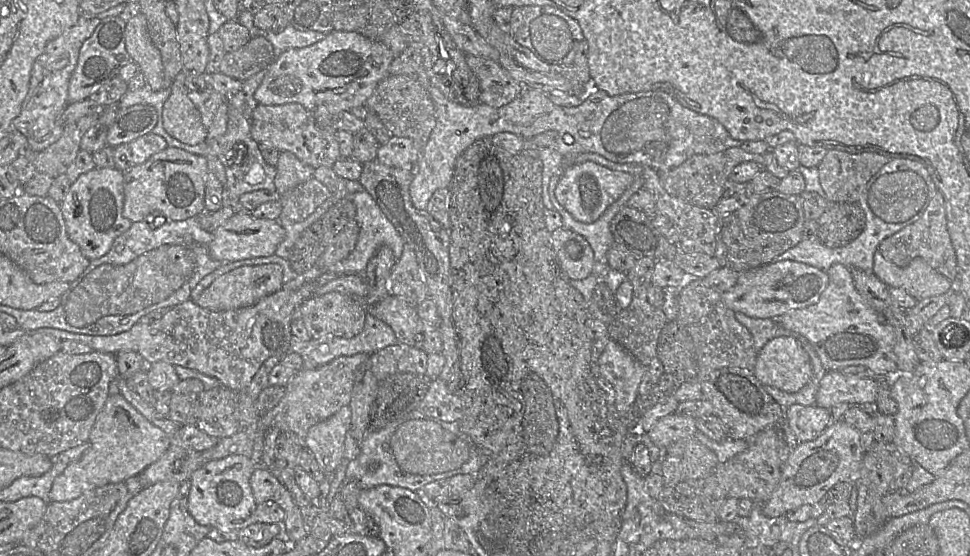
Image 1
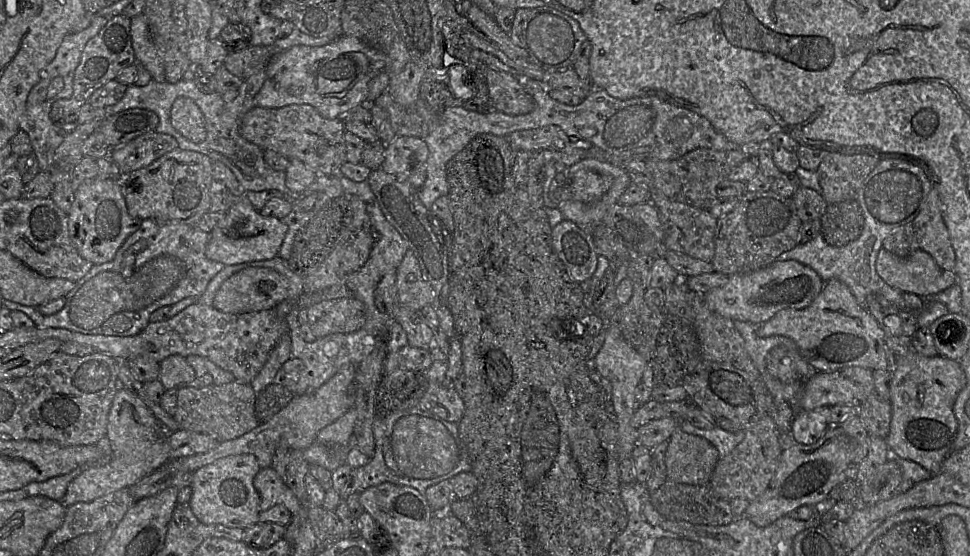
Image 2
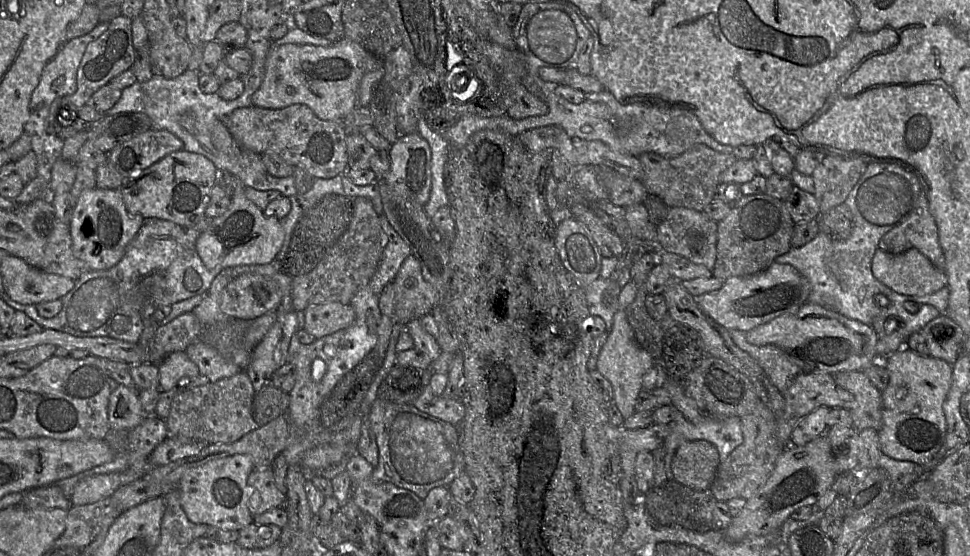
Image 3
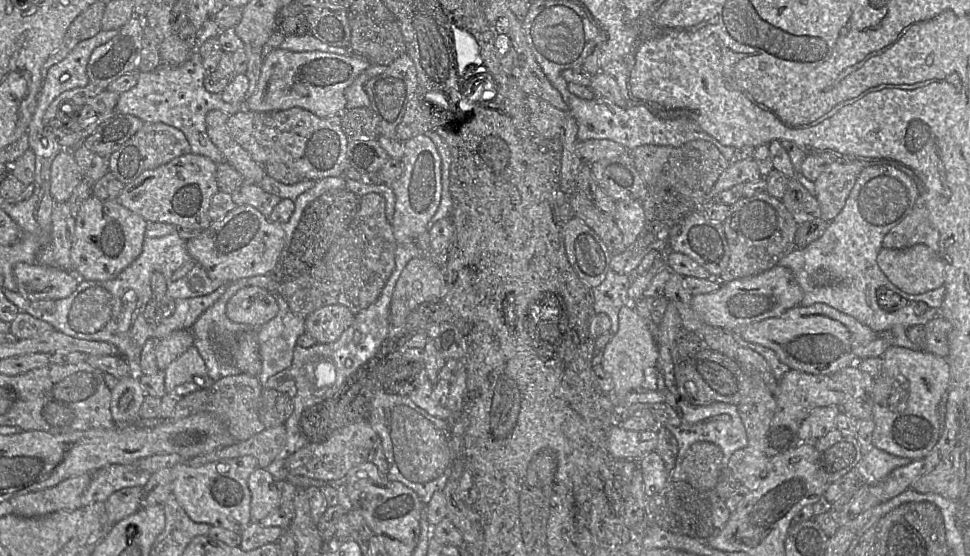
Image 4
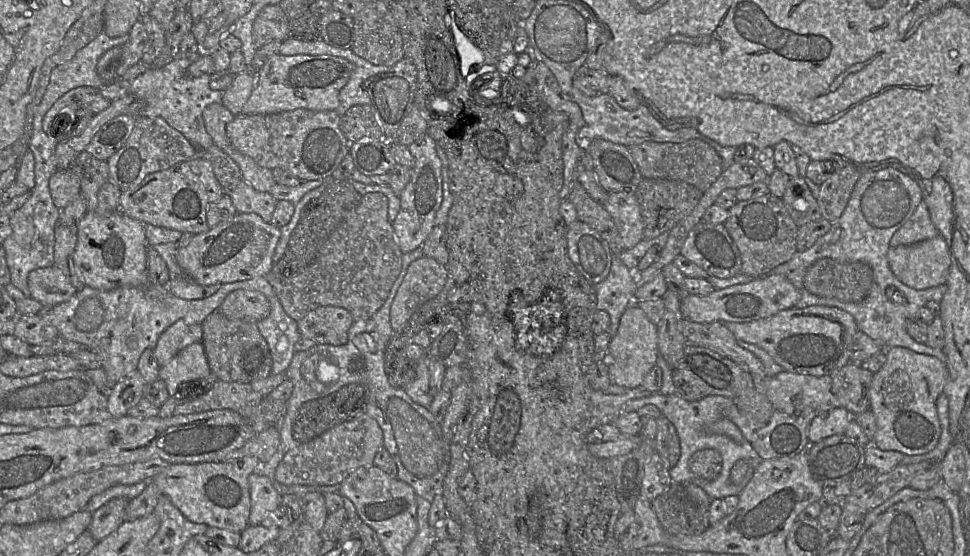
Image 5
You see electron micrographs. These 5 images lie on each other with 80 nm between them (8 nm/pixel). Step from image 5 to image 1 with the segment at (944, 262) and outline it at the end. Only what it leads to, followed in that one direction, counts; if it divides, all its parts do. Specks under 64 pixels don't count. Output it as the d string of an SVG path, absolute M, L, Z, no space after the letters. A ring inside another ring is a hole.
M877 250L873 273L889 288L902 289L917 301L943 295L953 288L949 279L920 257L912 259L905 267L899 267L886 260Z

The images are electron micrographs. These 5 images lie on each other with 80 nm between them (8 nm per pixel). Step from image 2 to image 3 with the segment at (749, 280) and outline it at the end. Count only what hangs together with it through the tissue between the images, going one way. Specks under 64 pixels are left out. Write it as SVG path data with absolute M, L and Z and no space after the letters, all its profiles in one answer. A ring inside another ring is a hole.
M774 262L768 268L749 276L734 276L726 279L722 287L713 292L707 292L695 297L701 311L718 325L727 330L742 330L751 328L782 315L794 314L806 302L810 294L808 280L792 265Z

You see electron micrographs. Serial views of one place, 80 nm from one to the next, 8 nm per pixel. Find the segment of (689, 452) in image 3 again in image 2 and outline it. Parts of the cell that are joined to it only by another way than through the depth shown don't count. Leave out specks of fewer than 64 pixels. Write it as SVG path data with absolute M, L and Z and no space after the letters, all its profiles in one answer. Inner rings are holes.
M677 428L665 456L667 478L691 485L709 483L719 459L717 449L709 441Z

